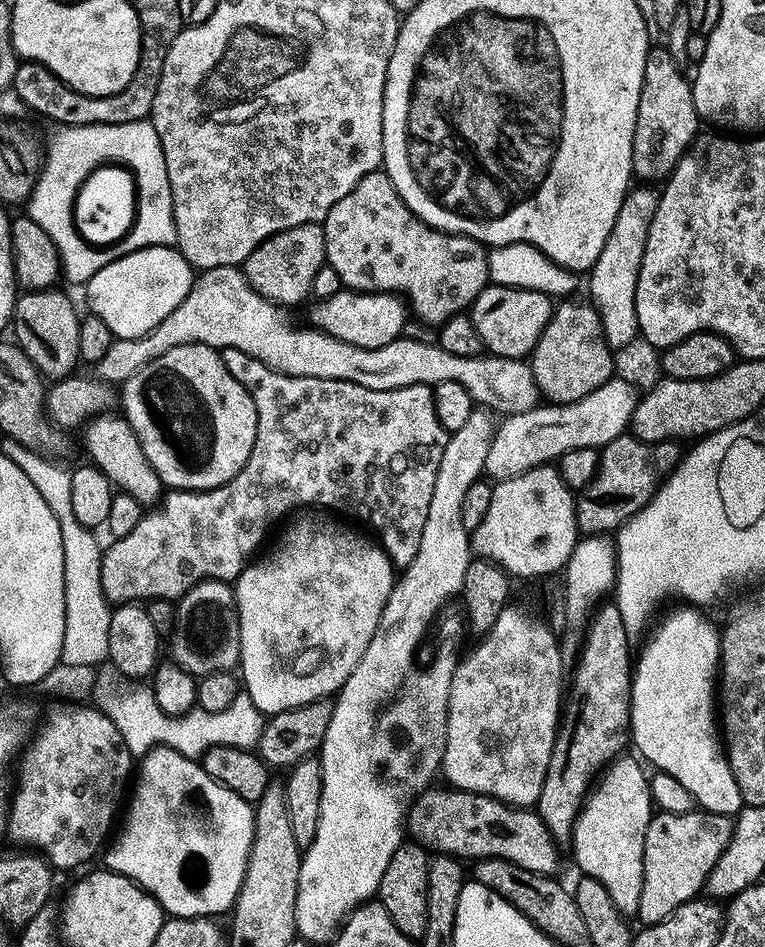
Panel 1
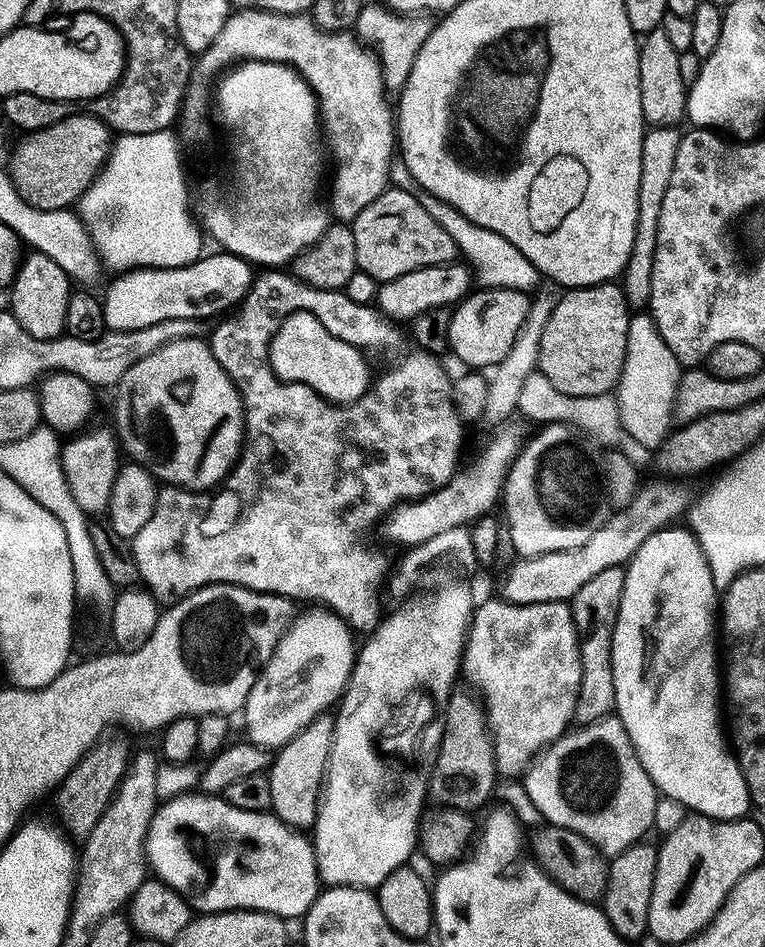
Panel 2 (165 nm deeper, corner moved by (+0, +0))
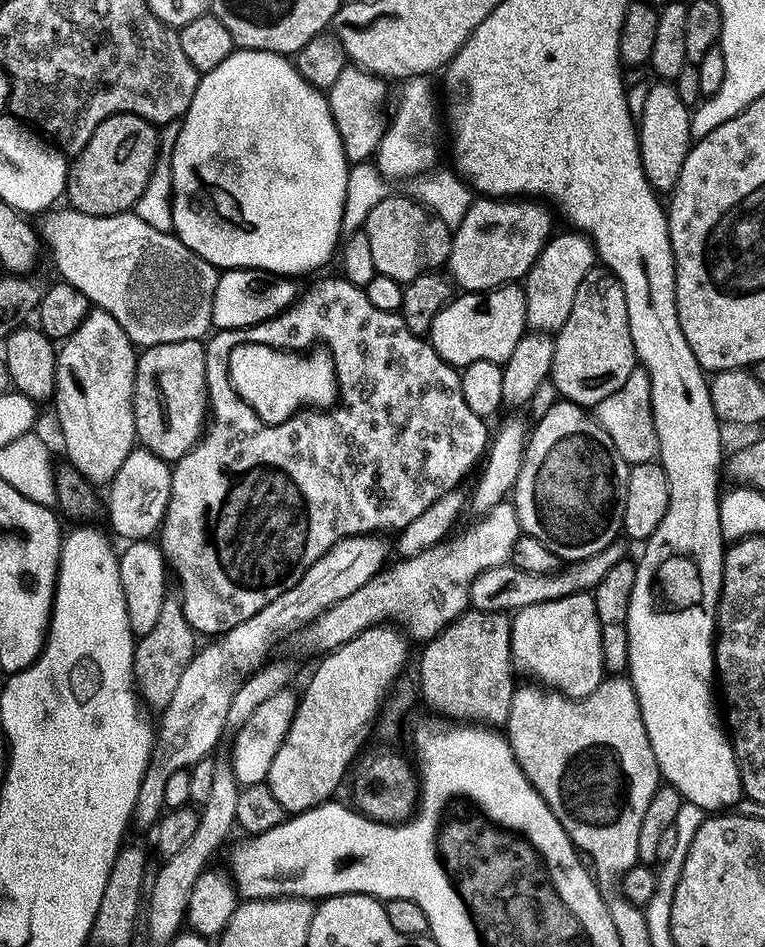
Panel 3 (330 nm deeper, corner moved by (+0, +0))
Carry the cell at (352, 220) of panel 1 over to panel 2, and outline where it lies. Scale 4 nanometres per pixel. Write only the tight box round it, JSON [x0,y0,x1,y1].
[350,186,458,282]

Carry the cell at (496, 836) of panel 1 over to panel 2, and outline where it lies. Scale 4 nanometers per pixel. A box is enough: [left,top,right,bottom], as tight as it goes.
[530,823,609,902]

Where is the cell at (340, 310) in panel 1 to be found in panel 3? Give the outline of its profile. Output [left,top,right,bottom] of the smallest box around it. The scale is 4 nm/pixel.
[446,198,553,292]

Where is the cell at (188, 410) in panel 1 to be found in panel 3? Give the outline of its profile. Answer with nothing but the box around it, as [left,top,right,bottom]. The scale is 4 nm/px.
[132,340,210,462]

